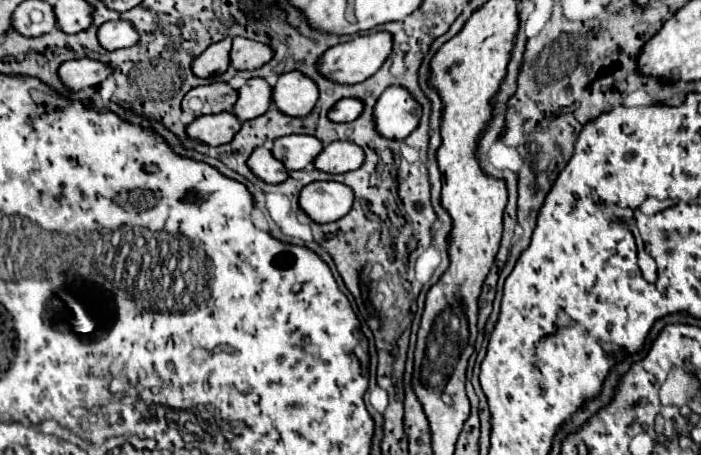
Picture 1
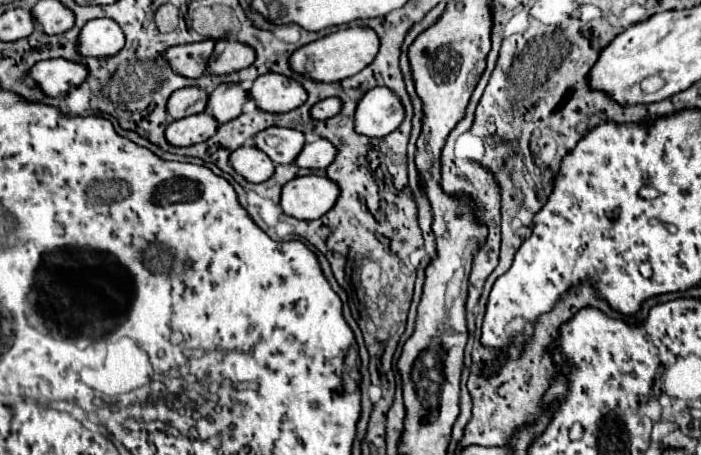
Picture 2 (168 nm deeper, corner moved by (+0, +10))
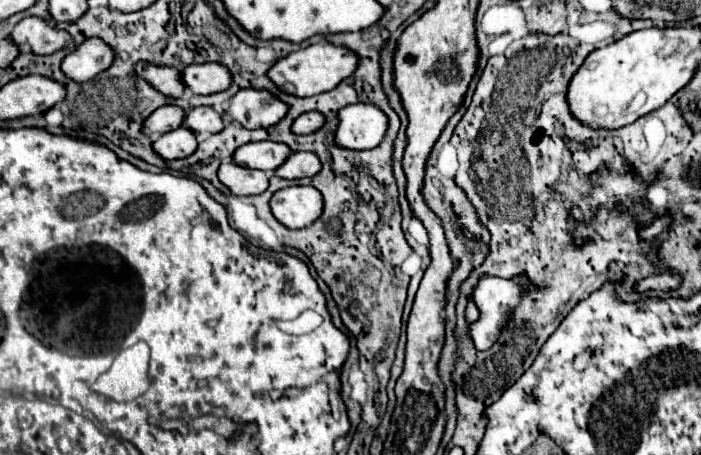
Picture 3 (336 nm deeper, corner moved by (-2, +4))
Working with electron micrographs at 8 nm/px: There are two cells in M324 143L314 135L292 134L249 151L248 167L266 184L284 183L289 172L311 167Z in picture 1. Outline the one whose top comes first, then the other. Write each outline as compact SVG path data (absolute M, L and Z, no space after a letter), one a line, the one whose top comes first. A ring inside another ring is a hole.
M292 134L269 143L275 158L285 165L288 172L311 167L324 143L314 135Z
M269 145L256 146L249 151L248 167L266 184L284 183L289 177L285 165L275 158Z

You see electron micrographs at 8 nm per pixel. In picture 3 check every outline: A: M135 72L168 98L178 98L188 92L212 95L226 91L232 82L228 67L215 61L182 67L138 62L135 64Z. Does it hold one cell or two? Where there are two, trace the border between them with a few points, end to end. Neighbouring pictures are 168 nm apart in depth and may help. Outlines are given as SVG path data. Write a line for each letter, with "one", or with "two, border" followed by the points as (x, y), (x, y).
A: two, border (181, 67), (179, 79), (186, 87), (187, 92)

